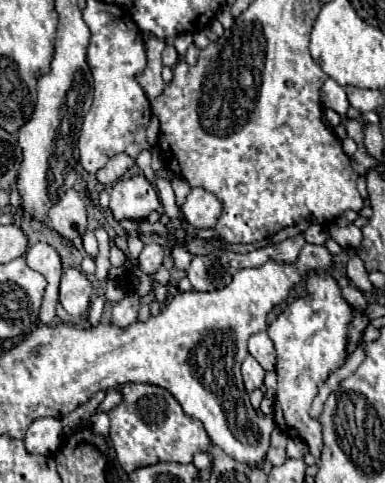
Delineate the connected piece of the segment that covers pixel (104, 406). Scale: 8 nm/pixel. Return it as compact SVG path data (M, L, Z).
M110 389L110 391L106 391L106 397L104 397L104 401L100 403L100 407L96 409L96 411L104 411L104 413L108 413L112 407L116 407L118 403L122 401L122 395L120 395L120 391L116 391L116 389Z

